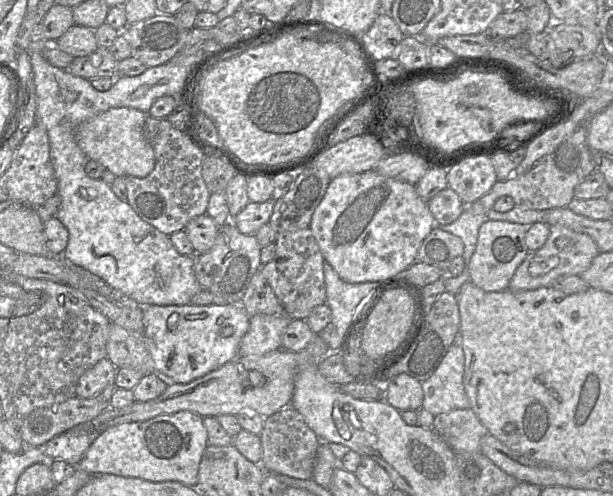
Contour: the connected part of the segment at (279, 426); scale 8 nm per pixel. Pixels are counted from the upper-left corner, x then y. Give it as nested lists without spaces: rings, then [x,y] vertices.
[[[288,406],[264,417],[260,439],[262,445],[260,466],[266,472],[283,474],[302,480],[312,479],[315,457],[321,440],[297,410]]]

